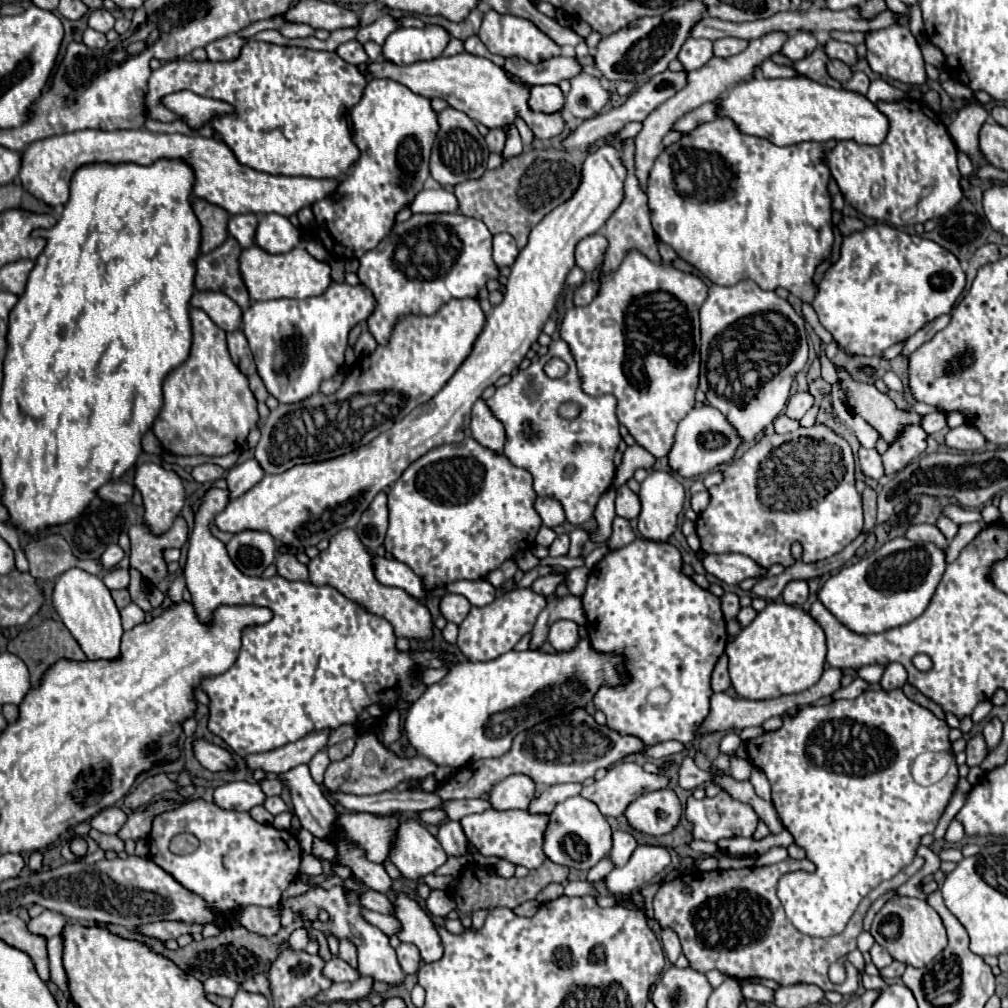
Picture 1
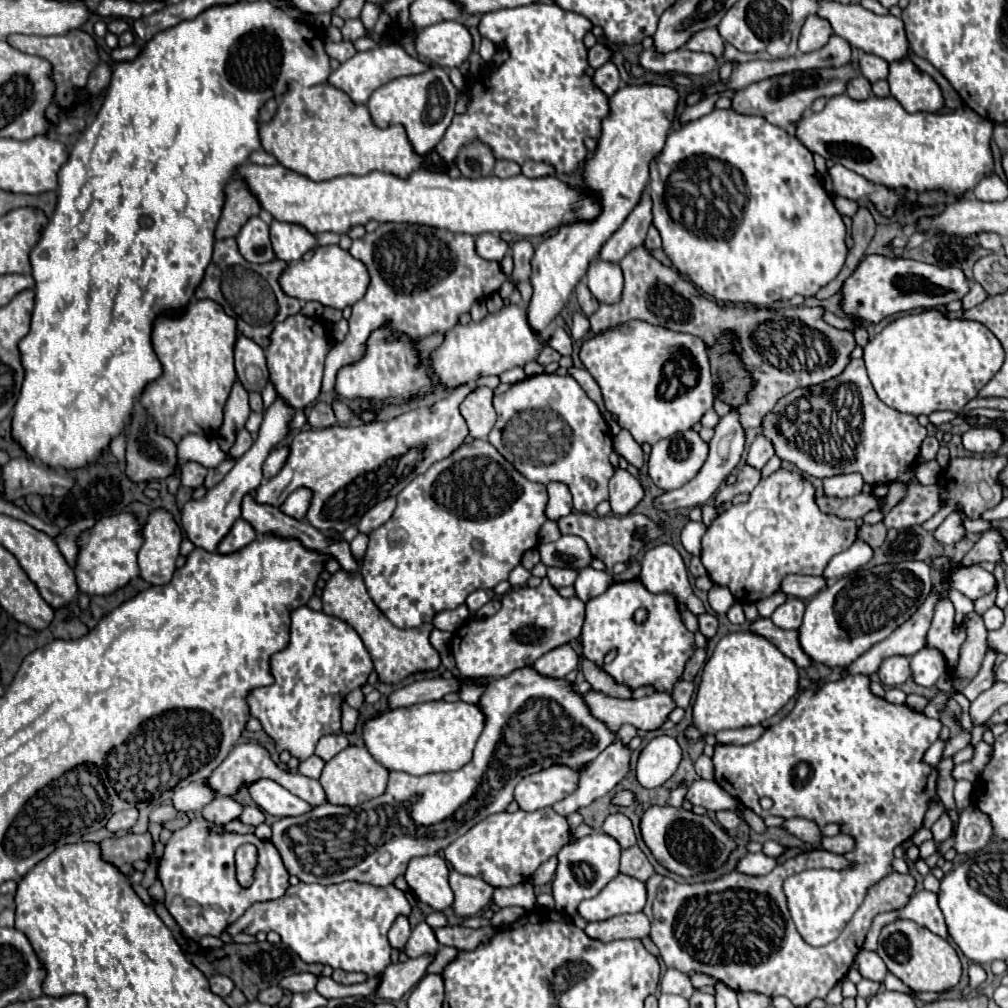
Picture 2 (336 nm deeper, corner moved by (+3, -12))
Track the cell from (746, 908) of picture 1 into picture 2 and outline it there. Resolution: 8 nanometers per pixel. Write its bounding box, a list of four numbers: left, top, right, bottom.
[650,849,916,1005]

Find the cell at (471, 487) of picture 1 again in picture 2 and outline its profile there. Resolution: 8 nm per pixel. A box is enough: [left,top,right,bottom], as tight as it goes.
[360,439,548,629]

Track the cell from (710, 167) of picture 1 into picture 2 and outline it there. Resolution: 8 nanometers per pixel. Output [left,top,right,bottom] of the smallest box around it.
[650,109,846,305]

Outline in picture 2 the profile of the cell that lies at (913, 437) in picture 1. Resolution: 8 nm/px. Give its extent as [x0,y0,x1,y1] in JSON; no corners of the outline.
[816,493,884,519]

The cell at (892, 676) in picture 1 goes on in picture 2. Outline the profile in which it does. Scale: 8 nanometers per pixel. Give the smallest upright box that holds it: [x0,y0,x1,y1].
[878,657,910,687]

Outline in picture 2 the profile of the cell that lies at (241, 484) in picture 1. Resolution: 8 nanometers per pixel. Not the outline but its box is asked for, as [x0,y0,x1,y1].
[262,447,288,479]

